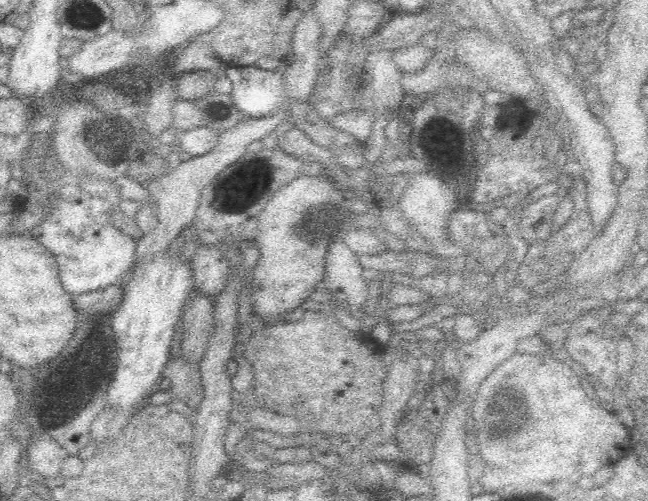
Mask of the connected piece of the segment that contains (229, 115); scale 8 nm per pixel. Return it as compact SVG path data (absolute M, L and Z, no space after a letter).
M210 92L198 100L180 100L174 106L174 126L187 132L192 126L210 126L223 132L233 128L243 118L231 102L230 94Z

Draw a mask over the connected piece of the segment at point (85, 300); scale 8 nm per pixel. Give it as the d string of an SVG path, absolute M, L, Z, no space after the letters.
M112 285L91 293L78 294L72 300L74 300L76 312L80 315L92 315L96 312L113 313L120 306L124 291L122 285Z

